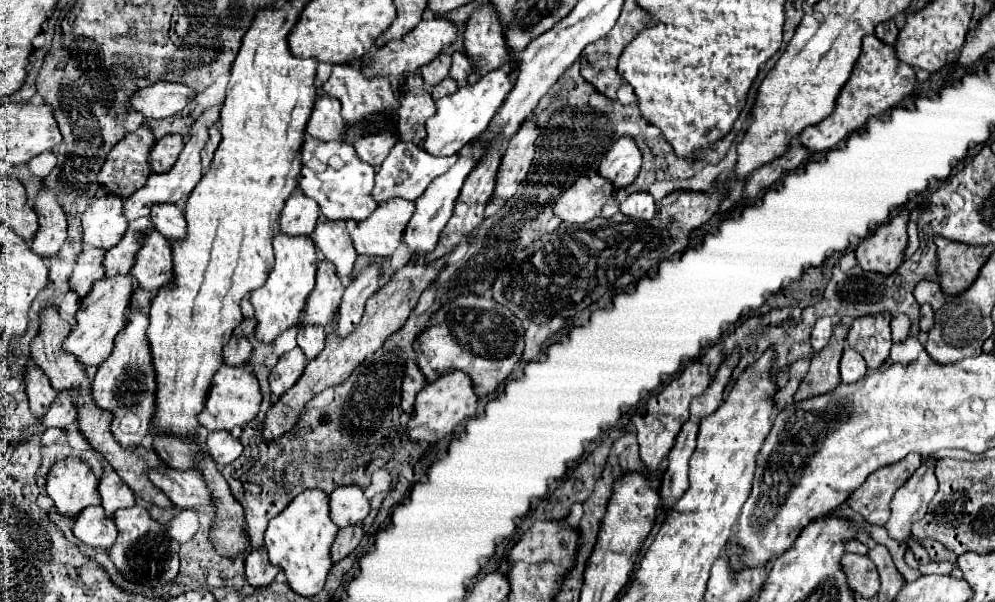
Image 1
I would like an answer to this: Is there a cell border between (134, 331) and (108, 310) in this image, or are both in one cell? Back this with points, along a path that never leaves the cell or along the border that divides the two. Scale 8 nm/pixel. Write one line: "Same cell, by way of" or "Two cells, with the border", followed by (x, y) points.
Two cells, with the border (99, 367), (111, 355), (117, 334), (120, 334), (125, 329), (125, 326), (127, 325), (127, 314), (128, 311), (130, 311)

